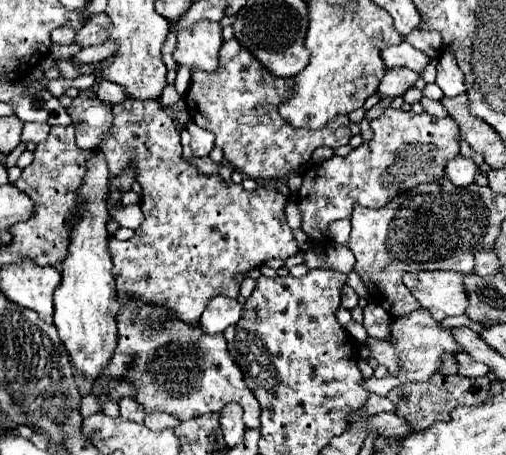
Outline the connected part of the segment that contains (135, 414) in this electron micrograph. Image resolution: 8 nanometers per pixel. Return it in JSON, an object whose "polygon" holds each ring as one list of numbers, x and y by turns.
{"polygon":[[121,397,119,399,119,409,121,409,121,417,135,421,135,423,143,423,143,407,133,399,133,397]]}

